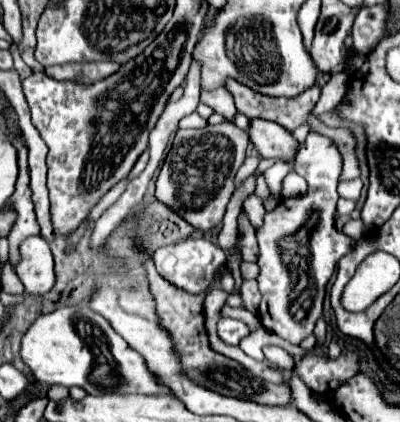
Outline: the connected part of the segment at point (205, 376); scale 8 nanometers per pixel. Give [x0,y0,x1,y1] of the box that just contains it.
[145,262,293,406]

